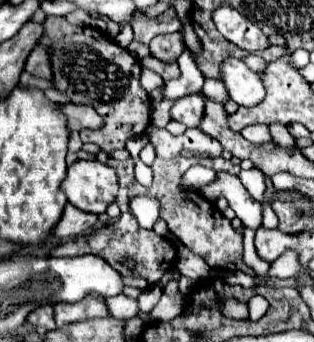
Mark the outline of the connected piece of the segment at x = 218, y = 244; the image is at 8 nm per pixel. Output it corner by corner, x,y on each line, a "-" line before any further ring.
179,155
177,159
171,161
163,161
163,159
155,159
153,163
153,185
149,189
143,189
143,193
153,195
159,199
161,203
161,217
167,221
169,229
175,235
181,235
179,239
199,257
203,257
213,269
239,269
251,277
255,277
257,273
245,265
243,261
243,235
239,231
235,231
231,227
231,221
227,217
223,217
223,213
205,197
201,197
197,191
189,191
189,189
181,189
179,181
181,175
191,167
191,165
205,165
211,167
215,171
229,171
229,173
239,173
239,167
233,165
231,161
223,159
223,157
215,157
215,159
201,159
201,157
183,157

